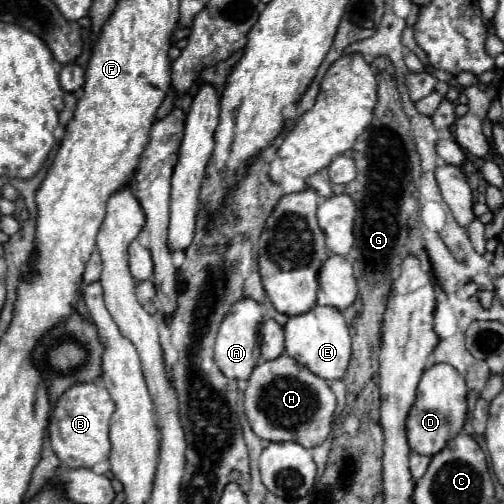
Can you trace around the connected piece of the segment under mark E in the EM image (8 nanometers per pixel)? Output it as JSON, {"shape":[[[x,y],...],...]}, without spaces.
{"shape":[[[315,306],[305,314],[291,316],[285,324],[285,352],[323,380],[341,380],[352,357],[352,339],[343,314],[331,306]]]}

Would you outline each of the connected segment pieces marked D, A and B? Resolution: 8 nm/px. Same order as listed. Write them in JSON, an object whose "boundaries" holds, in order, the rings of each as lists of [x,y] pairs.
{"boundaries":[[[[435,364],[423,372],[415,404],[407,418],[407,440],[413,452],[435,456],[451,438],[455,438],[465,424],[467,402],[465,402],[465,378],[449,364]]],[[[245,298],[239,300],[237,304],[233,304],[233,308],[229,310],[229,316],[225,316],[225,320],[219,326],[217,332],[217,340],[215,340],[215,364],[221,368],[221,372],[227,378],[233,380],[247,380],[249,374],[253,372],[253,368],[259,364],[259,326],[263,322],[263,312],[259,302]]],[[[77,382],[65,390],[49,418],[49,442],[57,458],[69,468],[93,468],[105,460],[111,450],[109,442],[109,420],[115,410],[109,392],[95,382]]]]}

